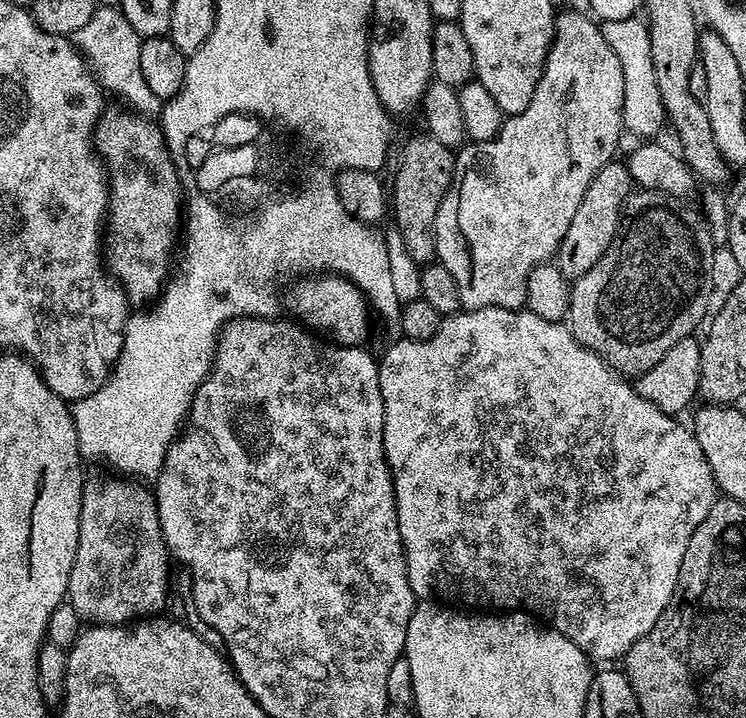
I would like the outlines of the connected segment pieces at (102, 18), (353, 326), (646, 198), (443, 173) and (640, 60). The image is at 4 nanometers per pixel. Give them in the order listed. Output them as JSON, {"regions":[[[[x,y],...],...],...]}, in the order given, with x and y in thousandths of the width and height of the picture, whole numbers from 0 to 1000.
{"regions":[[[[137,6],[129,11],[119,31],[98,46],[98,61],[119,89],[134,118],[143,127],[158,131],[170,149],[200,164],[210,163],[218,150],[218,141],[202,130],[186,91],[189,58],[193,53],[180,42],[166,17],[154,7]]],[[[418,382],[398,389],[393,396],[397,397],[378,412],[378,423],[383,435],[386,429],[387,442],[428,465],[436,475],[457,482],[483,482],[489,478],[496,425],[466,389],[449,382]]],[[[877,262],[849,266],[836,284],[836,292],[831,302],[831,319],[826,322],[826,330],[820,333],[818,343],[812,343],[812,354],[807,354],[807,359],[802,359],[802,366],[791,376],[786,376],[786,382],[780,382],[780,387],[775,387],[765,397],[767,414],[759,450],[767,460],[767,469],[783,485],[788,485],[796,493],[807,497],[810,506],[832,525],[859,524],[866,515],[871,515],[871,510],[878,510],[887,500],[887,493],[893,493],[893,487],[898,487],[898,482],[903,482],[903,476],[929,467],[934,461],[932,457],[938,450],[941,450],[940,453],[945,450],[946,442],[950,439],[949,405],[954,401],[954,361],[960,354],[962,354],[962,345],[954,340],[949,312],[937,288],[926,290],[922,281],[918,281],[913,274],[882,267]]],[[[564,187],[552,189],[535,208],[538,228],[523,251],[523,298],[539,326],[540,341],[550,359],[562,370],[580,366],[584,355],[584,305],[587,287],[606,258],[606,238],[611,234],[607,208],[592,203],[587,192]]],[[[846,22],[845,25],[828,25],[827,28],[812,28],[804,33],[807,53],[823,70],[828,86],[834,92],[834,125],[836,127],[836,175],[838,180],[855,192],[874,192],[883,184],[885,177],[891,177],[893,163],[887,136],[882,131],[882,109],[877,109],[877,81],[871,81],[871,47],[867,32],[862,26]]]]}

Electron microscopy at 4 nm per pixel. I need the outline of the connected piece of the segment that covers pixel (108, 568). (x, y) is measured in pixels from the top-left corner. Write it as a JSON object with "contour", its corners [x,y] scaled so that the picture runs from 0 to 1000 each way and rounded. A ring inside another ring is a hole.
{"contour":[[[150,666],[155,669],[123,669],[119,667],[113,677],[113,687],[107,695],[107,731],[105,733],[105,766],[99,777],[99,788],[94,794],[91,806],[90,840],[99,844],[99,850],[107,857],[109,865],[117,866],[123,872],[135,869],[170,869],[184,861],[204,861],[227,840],[225,836],[225,780],[228,770],[220,758],[220,745],[214,737],[214,717],[209,714],[209,692],[202,684],[192,680],[192,673],[178,671],[172,666]]]}

